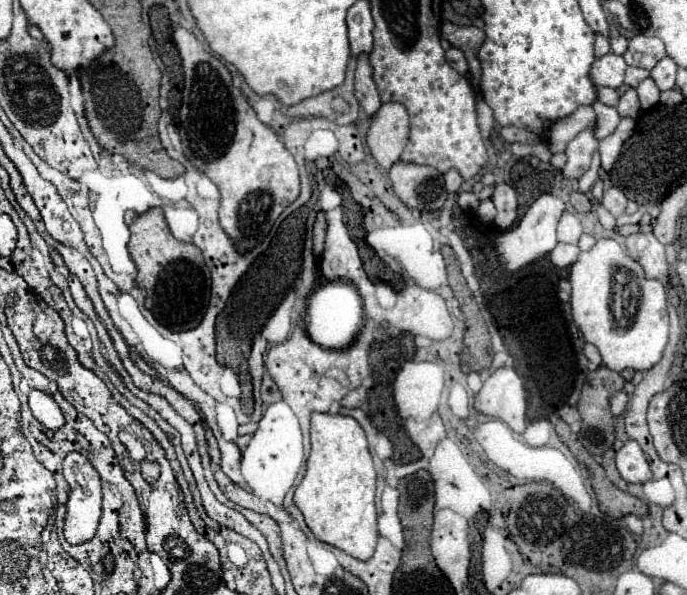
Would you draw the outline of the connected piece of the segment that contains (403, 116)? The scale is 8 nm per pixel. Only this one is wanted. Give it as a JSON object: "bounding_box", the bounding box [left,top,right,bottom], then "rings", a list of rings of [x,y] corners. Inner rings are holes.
{"bounding_box":[366,103,410,169],"rings":[[[382,103],[382,107],[372,115],[366,142],[372,157],[390,169],[396,163],[408,143],[410,121],[408,111],[402,103]]]}

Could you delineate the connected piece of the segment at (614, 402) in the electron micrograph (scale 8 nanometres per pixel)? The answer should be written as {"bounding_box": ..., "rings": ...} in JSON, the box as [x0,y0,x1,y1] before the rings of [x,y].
{"bounding_box":[610,391,628,415],"rings":[[[620,391],[620,393],[616,393],[616,395],[610,399],[612,413],[614,413],[614,415],[620,415],[620,413],[626,409],[626,403],[628,403],[628,395],[626,395],[626,391]]]}

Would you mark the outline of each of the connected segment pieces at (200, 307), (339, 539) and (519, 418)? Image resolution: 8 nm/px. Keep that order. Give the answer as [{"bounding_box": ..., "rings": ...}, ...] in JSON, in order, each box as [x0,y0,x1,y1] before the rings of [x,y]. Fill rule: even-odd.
[{"bounding_box":[128,207,210,329],"rings":[[[160,207],[138,215],[138,219],[130,223],[130,231],[128,251],[138,267],[136,283],[146,289],[146,307],[168,329],[194,329],[202,321],[210,301],[210,269],[204,265],[202,251],[190,243],[178,241],[170,233]]]},{"bounding_box":[294,413,378,561],"rings":[[[312,413],[310,437],[312,451],[306,463],[306,475],[296,487],[294,503],[320,541],[366,561],[372,557],[378,541],[378,511],[374,503],[376,471],[368,451],[366,433],[350,415]]]},{"bounding_box":[474,367,528,433],"rings":[[[498,367],[476,395],[474,407],[490,417],[506,421],[516,433],[526,429],[528,389],[524,377],[514,367]]]}]

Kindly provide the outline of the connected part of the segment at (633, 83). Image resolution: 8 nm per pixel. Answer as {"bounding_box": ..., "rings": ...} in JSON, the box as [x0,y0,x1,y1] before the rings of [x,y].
{"bounding_box":[624,67,650,87],"rings":[[[628,67],[626,69],[626,79],[624,79],[624,83],[626,85],[630,85],[630,87],[638,87],[638,83],[642,81],[642,79],[646,79],[650,73],[646,71],[646,69],[640,69],[640,67]]]}

